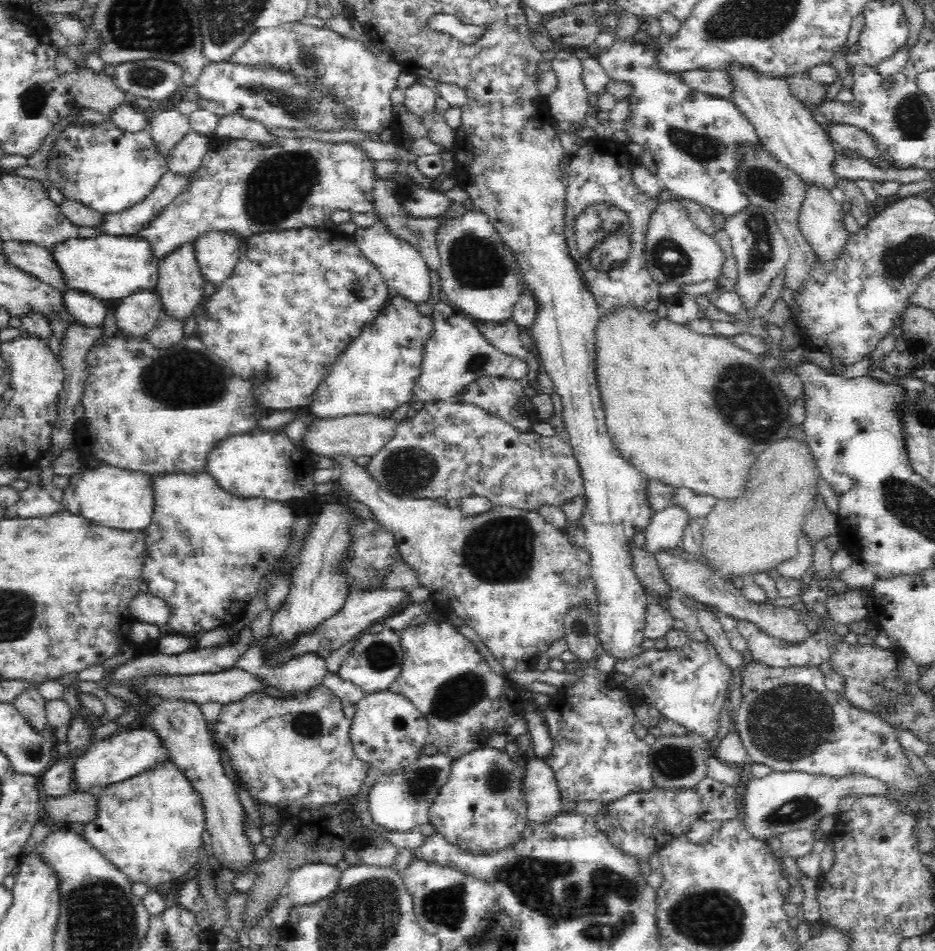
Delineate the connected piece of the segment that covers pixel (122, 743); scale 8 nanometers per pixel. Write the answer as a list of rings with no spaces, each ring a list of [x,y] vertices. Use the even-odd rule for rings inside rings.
[[[123,730],[96,742],[88,752],[74,762],[75,786],[77,786],[78,792],[90,793],[93,792],[93,787],[104,788],[110,784],[144,775],[144,772],[152,772],[154,768],[164,765],[167,761],[172,762],[171,757],[172,754],[169,752],[169,748],[165,746],[163,738],[155,730]]]

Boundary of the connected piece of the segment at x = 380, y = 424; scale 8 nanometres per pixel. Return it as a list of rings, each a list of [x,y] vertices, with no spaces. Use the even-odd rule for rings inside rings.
[[[350,415],[341,418],[328,418],[328,420],[318,419],[317,417],[306,434],[303,449],[310,450],[318,455],[330,457],[342,454],[344,456],[376,456],[390,440],[397,423],[389,418],[380,418],[374,415]]]

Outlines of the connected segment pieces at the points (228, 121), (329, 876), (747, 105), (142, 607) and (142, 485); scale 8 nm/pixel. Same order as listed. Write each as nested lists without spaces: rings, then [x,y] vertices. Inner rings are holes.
[[[229,113],[219,118],[213,136],[249,140],[255,142],[259,148],[266,148],[266,144],[280,140],[280,137],[268,132],[266,125],[257,120],[244,118],[238,113]]]
[[[304,864],[290,873],[283,893],[295,906],[317,903],[335,891],[340,873],[328,864]]]
[[[737,66],[726,71],[734,79],[732,101],[754,125],[761,146],[771,159],[783,164],[807,188],[821,188],[832,193],[832,190],[838,187],[838,177],[834,175],[832,167],[838,156],[829,136],[814,121],[809,109],[791,95],[787,82],[777,78],[766,78],[764,74],[749,70],[739,70]]]
[[[138,593],[138,596],[130,602],[128,608],[130,614],[140,622],[148,624],[167,624],[172,616],[172,609],[166,601],[158,595],[150,593]]]
[[[98,466],[92,470],[78,470],[72,475],[69,485],[63,489],[63,508],[72,515],[80,516],[95,526],[113,528],[122,532],[144,531],[152,520],[153,498],[151,498],[150,475]]]

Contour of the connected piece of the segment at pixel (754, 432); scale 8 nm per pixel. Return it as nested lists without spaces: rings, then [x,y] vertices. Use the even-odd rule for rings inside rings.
[[[624,304],[612,308],[600,315],[600,321],[594,327],[594,346],[596,383],[598,383],[599,397],[604,411],[605,425],[612,444],[619,450],[621,457],[636,468],[646,479],[662,481],[668,486],[680,488],[685,486],[699,495],[712,495],[717,499],[731,499],[740,496],[746,484],[750,467],[758,455],[774,444],[787,437],[790,430],[788,411],[790,402],[782,393],[781,386],[773,376],[771,370],[762,366],[762,363],[751,352],[742,350],[733,340],[724,335],[703,335],[683,324],[670,321],[668,317],[660,318],[655,311],[647,312],[639,306]]]

